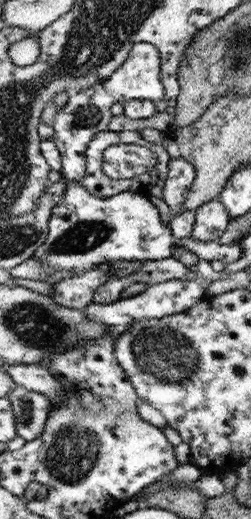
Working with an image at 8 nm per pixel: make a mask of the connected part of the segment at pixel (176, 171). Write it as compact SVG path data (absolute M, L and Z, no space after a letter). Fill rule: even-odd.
M175 158L169 162L168 178L163 186L163 202L173 211L173 215L185 212L184 199L192 182L196 179L196 168L183 158Z

